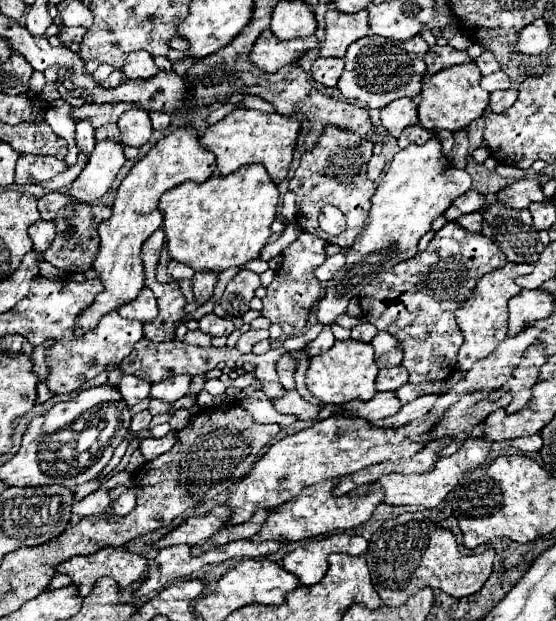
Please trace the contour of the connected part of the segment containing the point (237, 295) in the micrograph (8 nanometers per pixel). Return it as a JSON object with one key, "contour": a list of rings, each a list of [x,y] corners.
{"contour":[[[241,268],[237,276],[227,284],[221,300],[221,308],[229,316],[243,316],[249,310],[249,302],[255,296],[255,290],[261,286],[259,274]]]}

